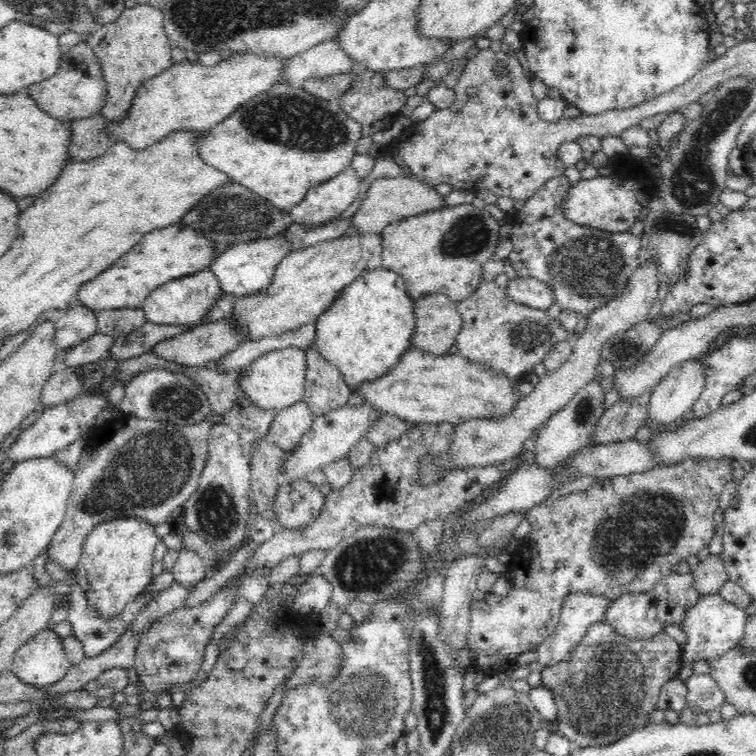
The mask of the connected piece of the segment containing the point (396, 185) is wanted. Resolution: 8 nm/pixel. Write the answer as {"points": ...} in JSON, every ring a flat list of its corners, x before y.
{"points":[[407,175,379,178,370,184,366,197,350,219,352,219,352,226,358,229,358,233,381,233,386,226,394,222,446,206,448,205,444,201,444,196,440,195,435,187,420,179]]}

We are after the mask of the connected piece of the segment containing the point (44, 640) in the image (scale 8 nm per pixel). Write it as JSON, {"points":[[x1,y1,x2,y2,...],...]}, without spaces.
{"points":[[47,629,14,652,11,670,24,684,48,688,64,678,71,665,58,633]]}

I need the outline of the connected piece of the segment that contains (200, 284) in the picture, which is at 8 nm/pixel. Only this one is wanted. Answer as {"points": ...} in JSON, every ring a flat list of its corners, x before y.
{"points":[[210,268,196,274,188,274,176,280,170,280,165,285,152,290,140,308,146,315,146,320,158,324,177,324,178,326,198,326,214,306,214,302,222,296,222,287,216,275]]}

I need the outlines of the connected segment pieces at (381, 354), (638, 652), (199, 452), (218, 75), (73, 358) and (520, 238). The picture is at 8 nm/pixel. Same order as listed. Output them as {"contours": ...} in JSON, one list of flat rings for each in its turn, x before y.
{"contours":[[[386,268,366,271,358,276,352,284,348,284,336,300,316,318,316,342,318,351,332,363,341,373,347,385,351,388,362,386,366,380,376,380,384,376,390,368,394,368,402,354,413,346,412,334,416,328,416,315,414,315,414,302,406,290,406,281,396,272]],[[606,622,590,624,586,636,556,666,542,666,540,686,548,688,558,705,557,732,580,748,607,746,619,742,632,730,648,723,648,717,659,706,661,688,674,679,682,668,682,645,667,633,660,632,650,640,630,640]],[[121,416,111,420,98,437,87,439,81,458,73,468,73,488,66,517,53,542,46,548,48,562,57,562,65,570,73,572,92,530,111,519,134,517,148,522,154,528,159,523,170,522,170,514,179,513,194,492,197,492,208,460,208,440,213,426,207,419,198,424,178,426,154,419]],[[233,52,231,58,221,59,214,66,204,66,200,61,174,63,158,76,148,78,140,88,136,90,136,96,132,100,127,118,118,123,109,122,106,129,108,135,114,142,124,141,132,149,142,150,147,146,152,146,155,142,160,142,168,134,178,131,198,131,206,132,213,126,221,124,229,118,244,102,252,100,258,94,270,92,278,82,284,80,284,68,286,63,279,56,259,56,254,52]],[[100,332,82,340,80,344,63,350,64,363,68,367,78,367,90,362,102,362,108,358,108,352,115,338]],[[562,175,551,178,526,200,520,211,510,215,512,224,509,236,513,249,507,258,508,270,515,277,535,278,546,283,556,297,556,303,562,310,576,311,580,317,587,317,593,310,614,300,626,286,629,276,638,270,639,253,643,250,644,239,635,236,631,231,612,233,587,226,580,226,570,221,562,211,562,202,568,198,572,183]]]}

